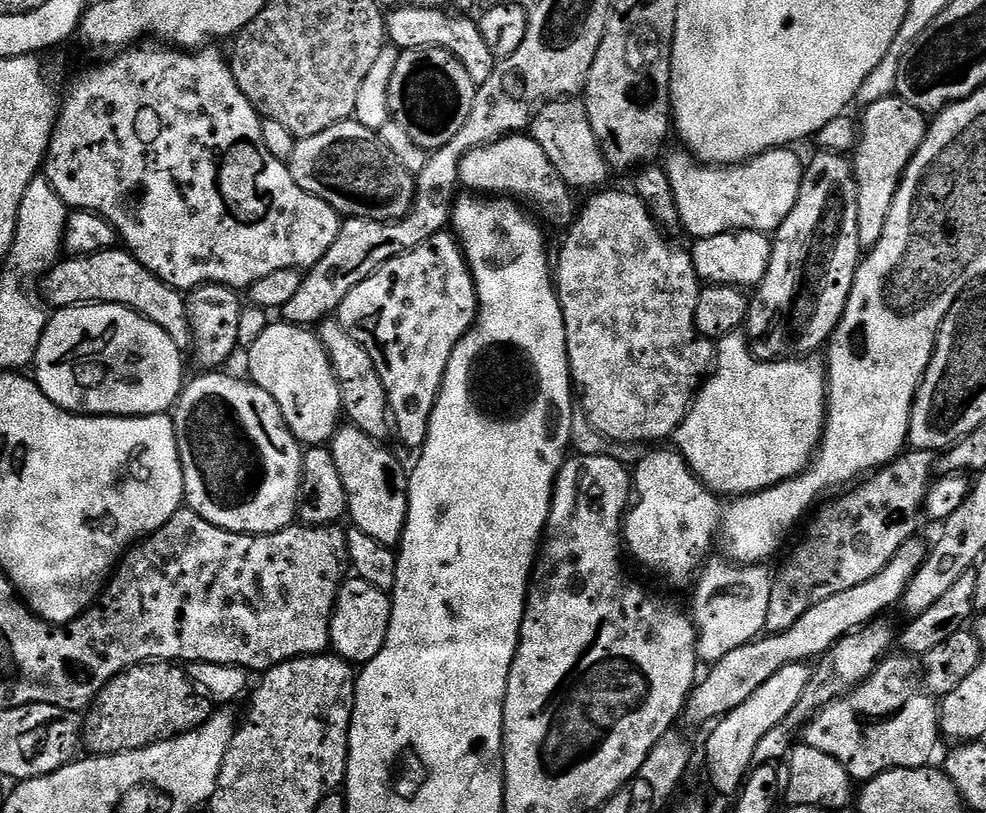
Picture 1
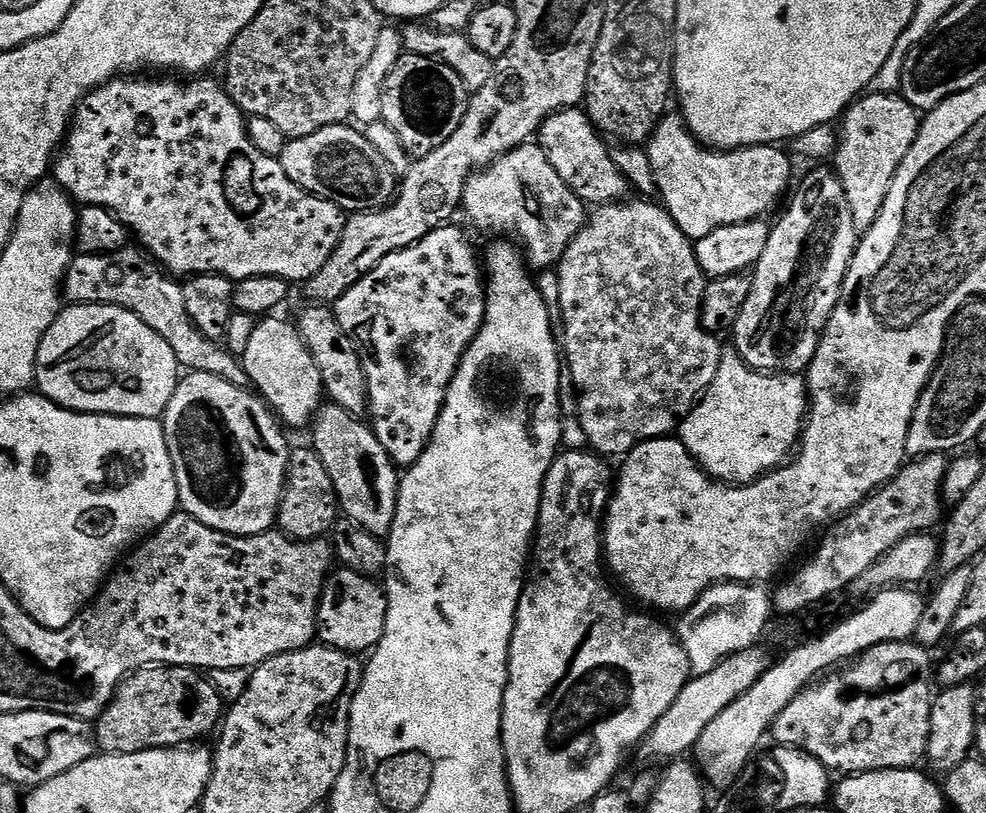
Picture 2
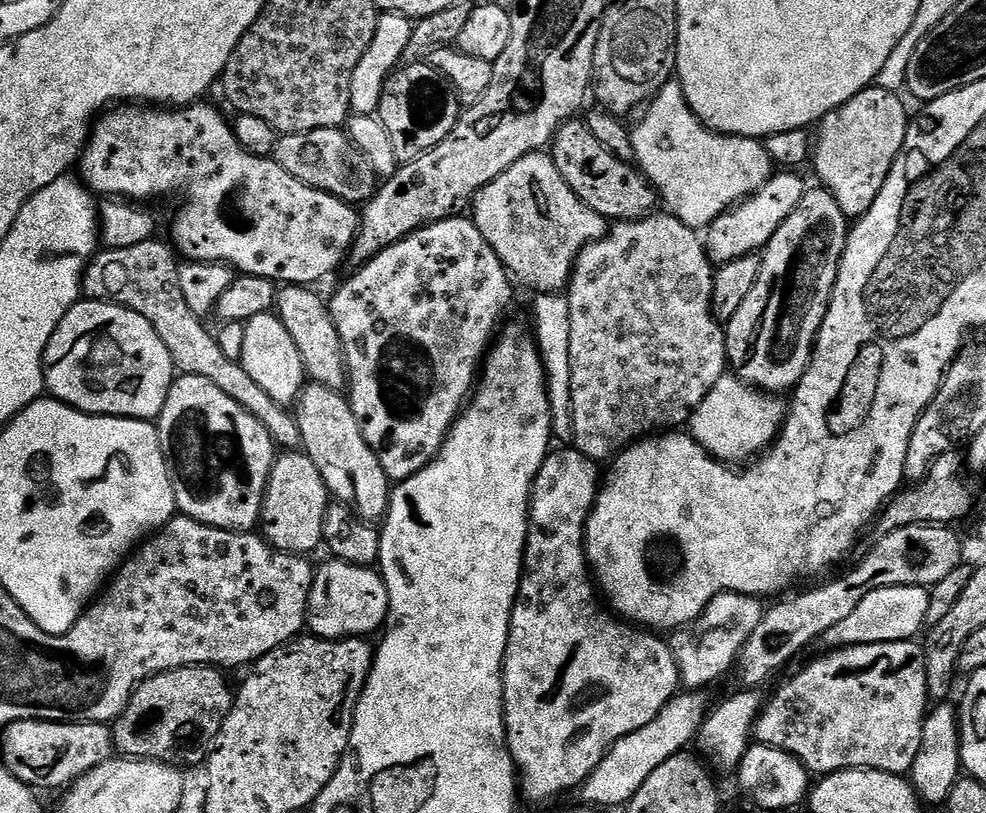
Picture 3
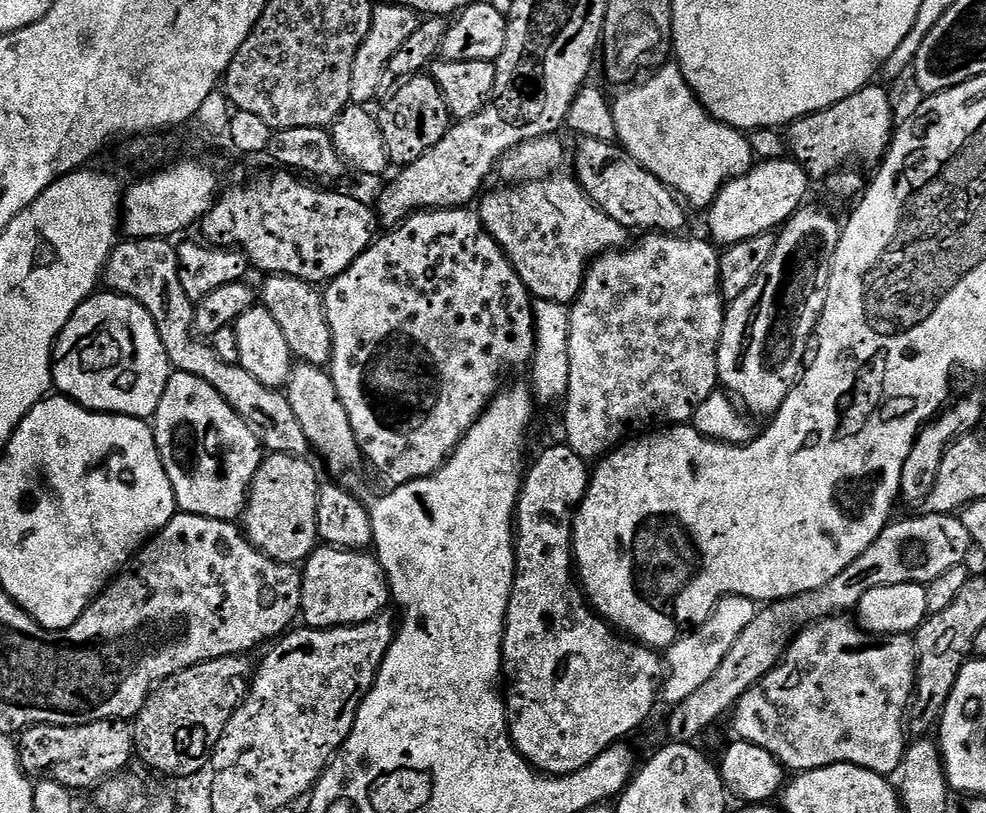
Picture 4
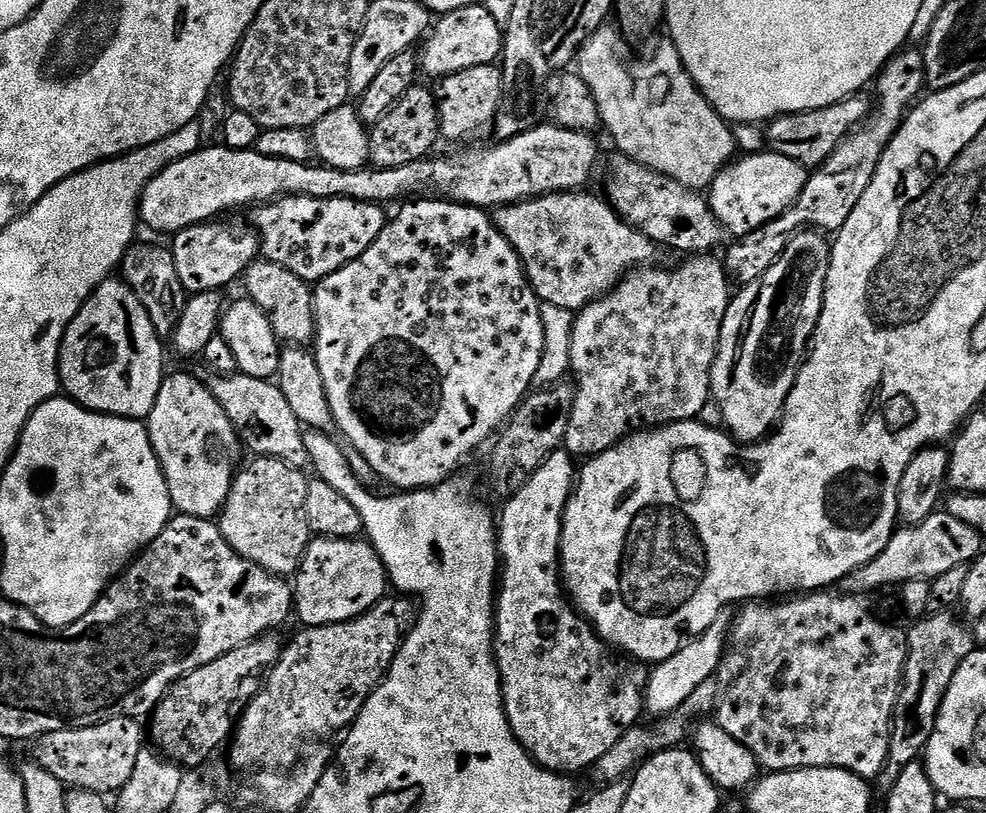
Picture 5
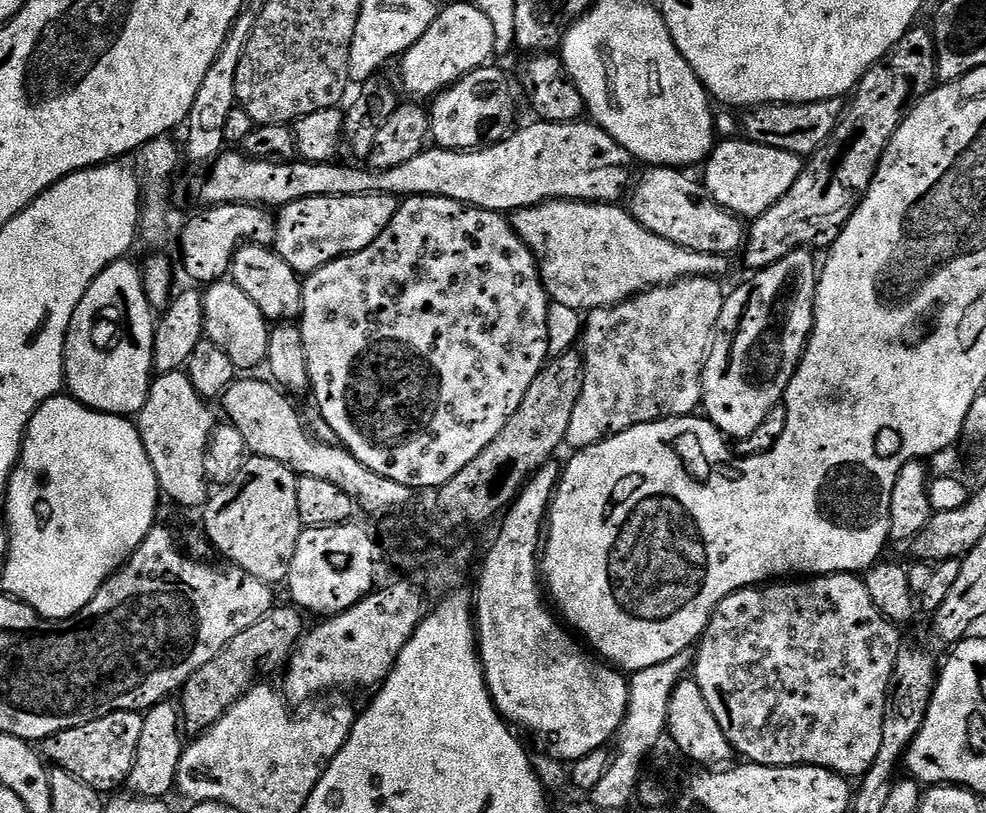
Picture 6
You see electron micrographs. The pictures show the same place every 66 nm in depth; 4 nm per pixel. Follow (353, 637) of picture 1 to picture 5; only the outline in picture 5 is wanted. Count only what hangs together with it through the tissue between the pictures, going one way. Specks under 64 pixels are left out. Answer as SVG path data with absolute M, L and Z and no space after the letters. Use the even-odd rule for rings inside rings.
M321 536L308 541L308 549L300 563L300 571L294 576L294 612L300 615L300 624L317 628L327 624L341 624L369 612L389 591L390 581L380 555L367 539L335 540L333 536Z

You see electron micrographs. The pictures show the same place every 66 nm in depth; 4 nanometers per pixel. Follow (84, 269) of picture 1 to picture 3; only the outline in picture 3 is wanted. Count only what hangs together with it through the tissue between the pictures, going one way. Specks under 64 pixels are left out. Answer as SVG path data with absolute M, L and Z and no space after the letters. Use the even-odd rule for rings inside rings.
M153 238L146 242L138 242L138 246L97 251L96 255L87 261L82 277L82 292L87 299L120 304L124 308L142 314L152 323L158 338L162 338L166 350L172 355L173 365L183 375L206 378L210 382L214 382L214 386L218 386L218 390L230 394L230 398L234 398L246 411L254 414L260 422L267 426L272 440L281 449L296 450L301 447L300 427L295 415L285 405L274 402L274 398L270 398L270 394L266 394L266 390L262 390L262 386L258 386L258 382L254 382L254 378L250 378L250 374L246 374L244 365L239 360L226 358L226 354L222 354L219 339L213 333L212 336L208 333L208 328L204 325L207 323L201 317L196 316L194 310L190 310L190 306L186 306L186 298L182 298L178 256L171 243L163 244L160 238Z

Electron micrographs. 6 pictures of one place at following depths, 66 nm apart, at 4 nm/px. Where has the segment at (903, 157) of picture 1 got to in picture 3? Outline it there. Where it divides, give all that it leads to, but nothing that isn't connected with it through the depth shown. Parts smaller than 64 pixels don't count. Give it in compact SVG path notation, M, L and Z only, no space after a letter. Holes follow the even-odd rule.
M878 87L863 88L854 98L850 98L840 108L835 108L818 121L819 134L814 140L814 151L811 154L810 164L816 167L816 176L821 185L827 188L842 210L849 218L859 218L874 206L874 198L882 190L886 178L890 174L890 166L894 166L894 158L902 150L902 142L906 142L910 111L900 101L901 97L890 90Z

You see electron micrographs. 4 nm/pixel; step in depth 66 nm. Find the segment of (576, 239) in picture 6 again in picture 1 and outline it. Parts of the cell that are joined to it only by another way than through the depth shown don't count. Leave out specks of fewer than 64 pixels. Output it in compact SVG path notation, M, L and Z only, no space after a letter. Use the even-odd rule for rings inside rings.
M528 134L503 136L500 140L470 149L460 159L460 184L468 187L465 189L472 194L491 194L525 205L533 204L540 211L539 219L559 230L567 229L578 211L568 183L556 173L550 158L546 158L546 150L542 150L542 146L538 146L538 142L534 142Z

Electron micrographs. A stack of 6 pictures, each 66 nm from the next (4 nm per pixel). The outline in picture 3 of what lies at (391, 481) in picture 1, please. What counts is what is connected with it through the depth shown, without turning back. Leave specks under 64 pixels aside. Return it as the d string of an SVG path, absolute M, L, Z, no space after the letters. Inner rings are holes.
M305 383L294 415L300 427L302 451L311 458L314 466L318 466L318 474L322 474L322 482L326 482L329 493L337 501L352 505L356 515L363 520L383 521L388 512L388 499L392 497L393 485L382 468L382 462L378 460L378 454L374 454L362 434L347 395L326 385Z

